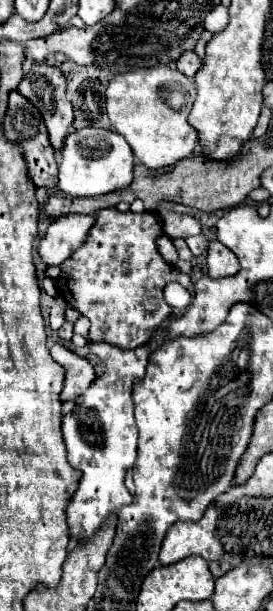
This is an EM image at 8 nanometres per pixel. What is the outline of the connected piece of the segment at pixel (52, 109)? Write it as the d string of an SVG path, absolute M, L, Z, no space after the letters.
M48 62L32 64L30 72L18 84L18 92L24 94L28 100L32 100L32 104L40 110L40 114L42 114L42 118L46 122L48 134L50 134L50 142L54 144L56 150L60 150L64 138L70 134L70 126L72 126L72 120L74 120L72 104L66 98L66 78L64 78L62 70L58 66L48 64Z

